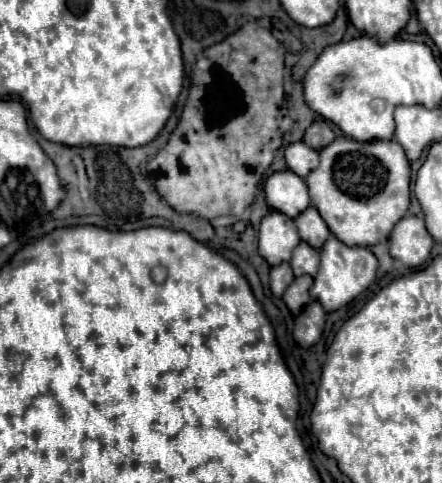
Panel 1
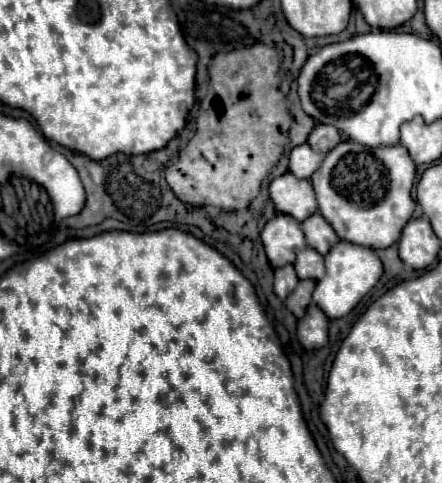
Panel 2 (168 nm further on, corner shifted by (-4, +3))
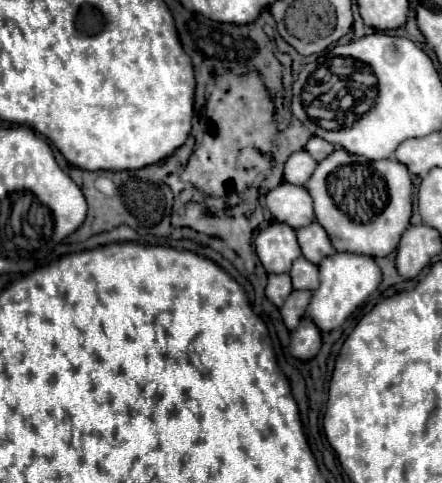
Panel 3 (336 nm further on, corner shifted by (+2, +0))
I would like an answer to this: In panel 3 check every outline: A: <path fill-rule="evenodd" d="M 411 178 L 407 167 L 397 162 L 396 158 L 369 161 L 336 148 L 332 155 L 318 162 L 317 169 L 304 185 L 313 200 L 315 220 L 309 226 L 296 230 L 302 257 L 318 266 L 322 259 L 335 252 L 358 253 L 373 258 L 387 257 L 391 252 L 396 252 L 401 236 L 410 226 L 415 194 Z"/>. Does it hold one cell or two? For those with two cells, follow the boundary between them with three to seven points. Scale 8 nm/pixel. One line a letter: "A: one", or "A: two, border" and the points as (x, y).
A: two, border (315, 218), (326, 235), (336, 251)

